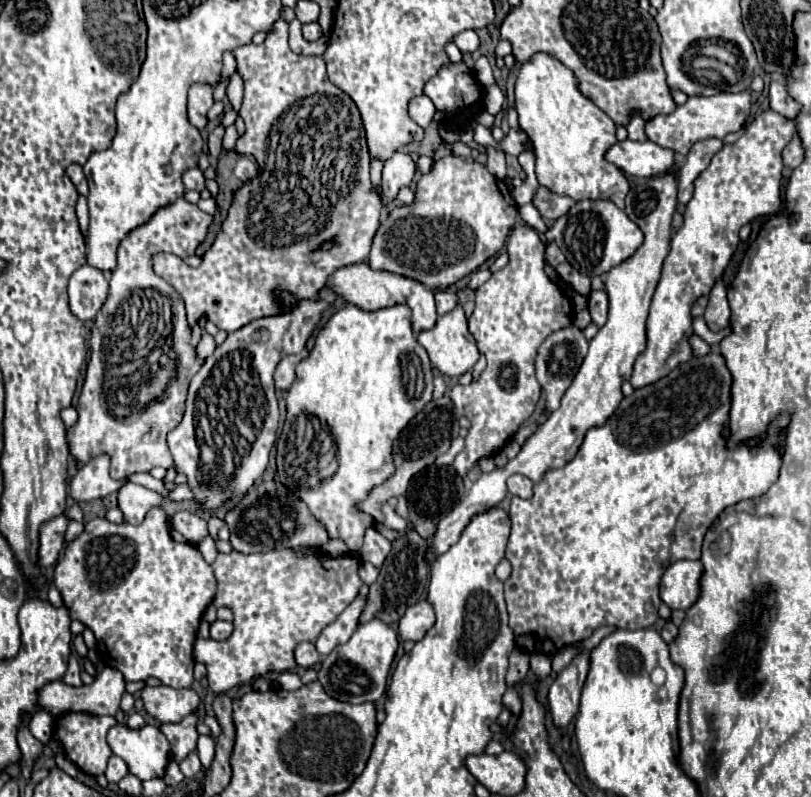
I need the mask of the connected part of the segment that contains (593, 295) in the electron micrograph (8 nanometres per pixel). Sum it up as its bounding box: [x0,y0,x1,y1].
[589,290,607,326]

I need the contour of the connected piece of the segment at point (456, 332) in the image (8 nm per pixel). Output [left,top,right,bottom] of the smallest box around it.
[417,306,479,376]

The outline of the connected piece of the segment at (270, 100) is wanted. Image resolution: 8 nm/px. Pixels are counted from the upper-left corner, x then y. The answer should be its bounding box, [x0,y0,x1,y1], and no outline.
[153,18,383,332]

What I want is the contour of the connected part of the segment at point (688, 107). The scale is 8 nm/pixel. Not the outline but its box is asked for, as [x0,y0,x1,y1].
[645,92,751,154]

